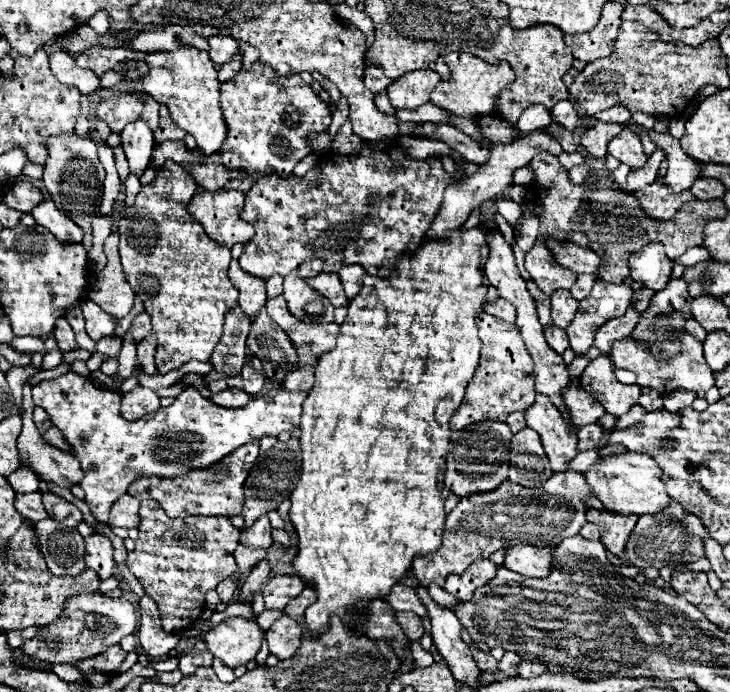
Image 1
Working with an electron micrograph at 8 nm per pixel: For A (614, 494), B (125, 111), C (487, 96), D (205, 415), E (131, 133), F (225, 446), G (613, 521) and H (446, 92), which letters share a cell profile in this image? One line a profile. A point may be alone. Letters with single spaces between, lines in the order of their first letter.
A
B
C H
D F
E
G

